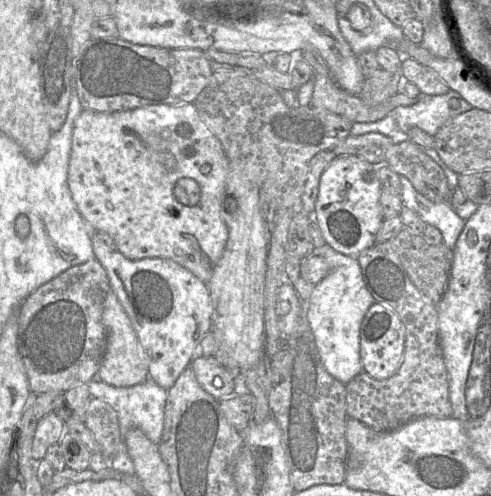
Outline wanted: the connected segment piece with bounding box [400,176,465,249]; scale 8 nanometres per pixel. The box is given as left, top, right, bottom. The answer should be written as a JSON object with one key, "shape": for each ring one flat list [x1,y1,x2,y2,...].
{"shape":[[401,176,400,182,404,207,415,212,427,225,438,228,443,235,443,243,453,249,465,220,456,214,449,203,433,202,426,198,404,176]]}

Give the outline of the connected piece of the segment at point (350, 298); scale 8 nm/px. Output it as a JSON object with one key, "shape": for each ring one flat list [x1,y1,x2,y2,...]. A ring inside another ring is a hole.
{"shape":[[328,244,315,248,312,254,324,257,329,263,330,272,322,282,314,285,307,301,308,320,326,370,346,384,363,372,360,358,360,327,375,299,364,283,357,258,341,254]]}

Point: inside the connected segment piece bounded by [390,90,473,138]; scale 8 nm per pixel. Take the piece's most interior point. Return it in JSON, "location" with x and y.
{"location":[428,112]}

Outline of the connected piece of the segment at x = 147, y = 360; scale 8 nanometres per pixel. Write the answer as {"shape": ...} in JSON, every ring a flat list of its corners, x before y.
{"shape":[[90,230,90,233,94,256,105,269,111,290,116,295,132,325,150,379,163,389,170,389,190,365,192,359,202,357,196,356,197,348,203,337,211,332,213,308,207,284,187,268,170,259,128,259,100,240,96,236,98,232]]}

